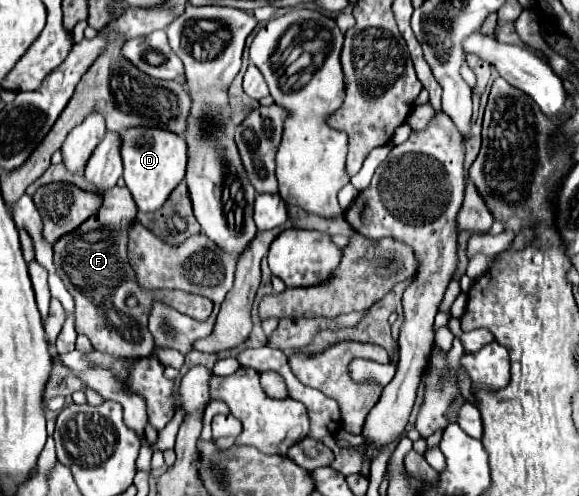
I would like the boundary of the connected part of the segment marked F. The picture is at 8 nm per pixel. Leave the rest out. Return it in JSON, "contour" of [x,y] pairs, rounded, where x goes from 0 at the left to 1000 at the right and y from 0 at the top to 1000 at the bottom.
{"contour":[[[199,375],[178,399],[181,403],[178,403],[174,419],[150,448],[143,448],[136,460],[130,460],[126,468],[119,468],[105,484],[98,484],[102,492],[92,492],[95,548],[112,569],[112,581],[119,585],[119,593],[130,605],[130,665],[136,673],[147,673],[168,710],[181,710],[199,722],[261,718],[268,694],[264,694],[264,677],[254,661],[254,641],[257,641],[264,609],[292,613],[302,625],[313,625],[316,633],[323,633],[337,645],[358,645],[358,637],[368,625],[368,609],[354,597],[326,593],[316,585],[250,585],[250,581],[244,581],[237,569],[233,544],[223,532],[223,516],[219,516],[219,468],[237,435],[237,415],[230,407],[230,395],[219,379]]]}

